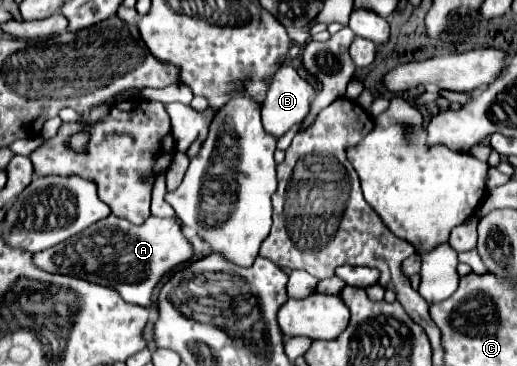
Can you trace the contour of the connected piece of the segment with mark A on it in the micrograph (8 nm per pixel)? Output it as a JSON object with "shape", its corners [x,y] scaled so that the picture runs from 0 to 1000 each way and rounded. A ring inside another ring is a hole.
{"shape":[[[207,590],[157,639],[64,694],[64,721],[87,743],[149,754],[184,776],[226,787],[242,825],[288,836],[292,798],[311,754],[362,716],[369,699],[369,667],[338,601],[288,596],[284,612],[261,617],[238,596]]]}

